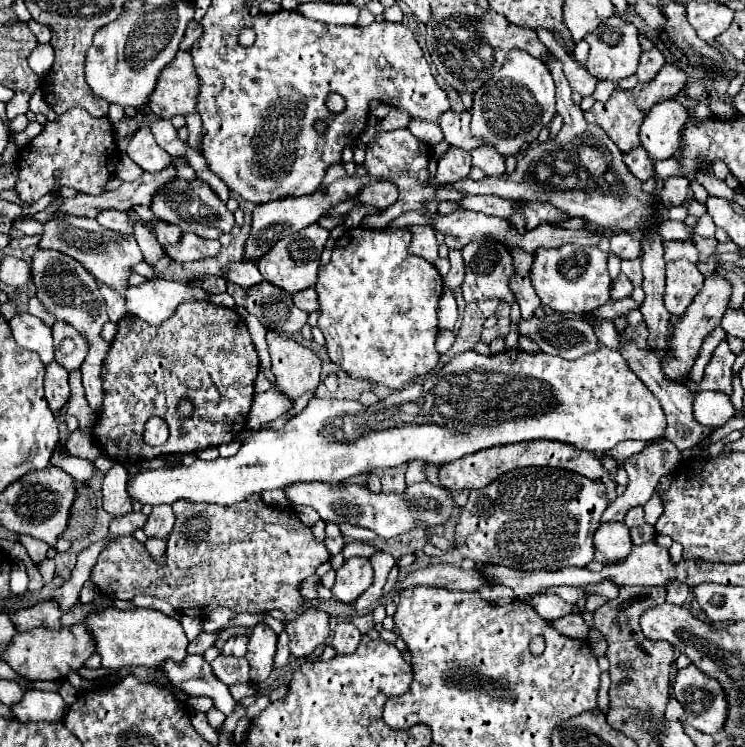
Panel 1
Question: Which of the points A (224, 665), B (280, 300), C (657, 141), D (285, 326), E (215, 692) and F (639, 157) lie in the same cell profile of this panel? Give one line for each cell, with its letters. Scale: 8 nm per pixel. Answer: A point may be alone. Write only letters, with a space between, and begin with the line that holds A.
A
B D
C
E
F

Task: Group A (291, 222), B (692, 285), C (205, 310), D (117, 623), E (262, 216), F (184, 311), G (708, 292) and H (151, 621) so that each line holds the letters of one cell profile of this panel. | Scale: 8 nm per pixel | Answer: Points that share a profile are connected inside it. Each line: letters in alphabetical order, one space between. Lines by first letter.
A E
B
C F
D H
G

